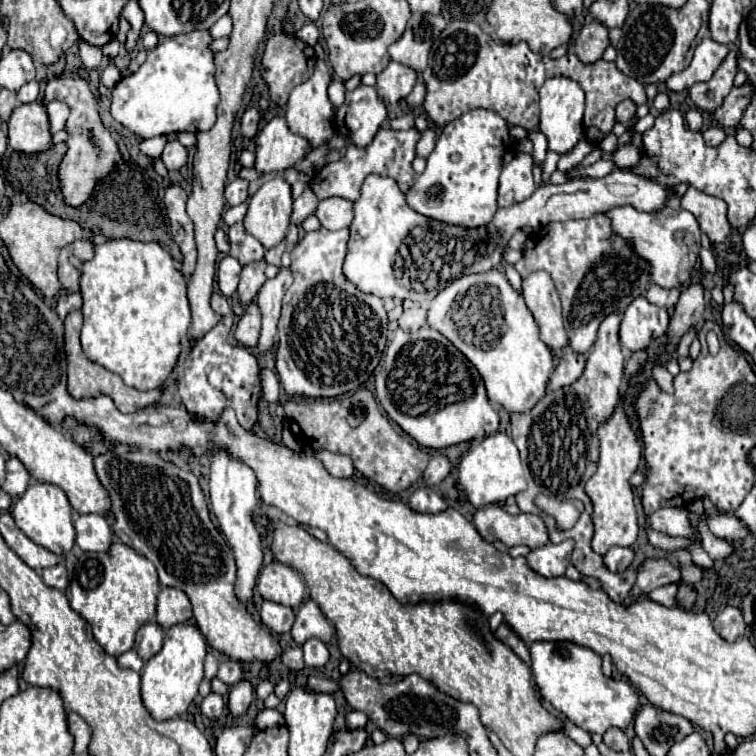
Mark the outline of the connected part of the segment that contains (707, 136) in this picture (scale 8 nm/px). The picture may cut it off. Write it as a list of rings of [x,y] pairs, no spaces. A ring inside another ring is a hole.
[[[709,127],[707,131],[703,131],[703,139],[707,145],[719,145],[725,139],[725,131],[721,127]]]

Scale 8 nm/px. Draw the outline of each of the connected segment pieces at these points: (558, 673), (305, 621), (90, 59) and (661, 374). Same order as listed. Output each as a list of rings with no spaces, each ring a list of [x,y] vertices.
[[[537,641],[529,647],[535,683],[541,695],[567,719],[587,733],[603,735],[607,729],[627,729],[635,719],[639,707],[639,691],[625,679],[605,677],[601,671],[601,657],[571,641]]]
[[[305,601],[301,603],[299,611],[297,611],[297,619],[295,625],[291,629],[291,637],[295,643],[305,643],[311,637],[321,639],[323,643],[329,643],[331,637],[335,635],[335,629],[329,625],[329,621],[323,617],[323,613],[319,611],[315,601]]]
[[[79,41],[79,55],[81,55],[81,61],[87,69],[97,69],[101,65],[101,47],[95,47],[95,45],[89,45],[85,41]]]
[[[655,363],[653,365],[653,379],[657,381],[657,385],[661,387],[661,391],[665,393],[671,393],[671,385],[673,385],[673,375],[661,365],[661,363]]]

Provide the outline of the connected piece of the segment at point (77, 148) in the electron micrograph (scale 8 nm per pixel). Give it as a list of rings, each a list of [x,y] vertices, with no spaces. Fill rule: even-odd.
[[[57,75],[47,81],[45,85],[45,97],[43,103],[49,101],[61,101],[69,107],[69,117],[65,123],[67,131],[67,153],[59,165],[59,189],[63,195],[63,203],[71,207],[79,207],[85,201],[91,199],[91,193],[95,193],[95,185],[119,165],[119,147],[117,141],[111,137],[111,131],[103,125],[97,109],[97,101],[89,89],[89,83],[81,77],[65,77]]]

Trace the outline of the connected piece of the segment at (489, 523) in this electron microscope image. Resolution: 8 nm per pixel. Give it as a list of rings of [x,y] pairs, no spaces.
[[[487,505],[475,513],[473,523],[483,539],[487,539],[489,533],[507,547],[527,545],[535,549],[549,543],[549,531],[545,521],[533,513],[509,515],[499,505]]]

